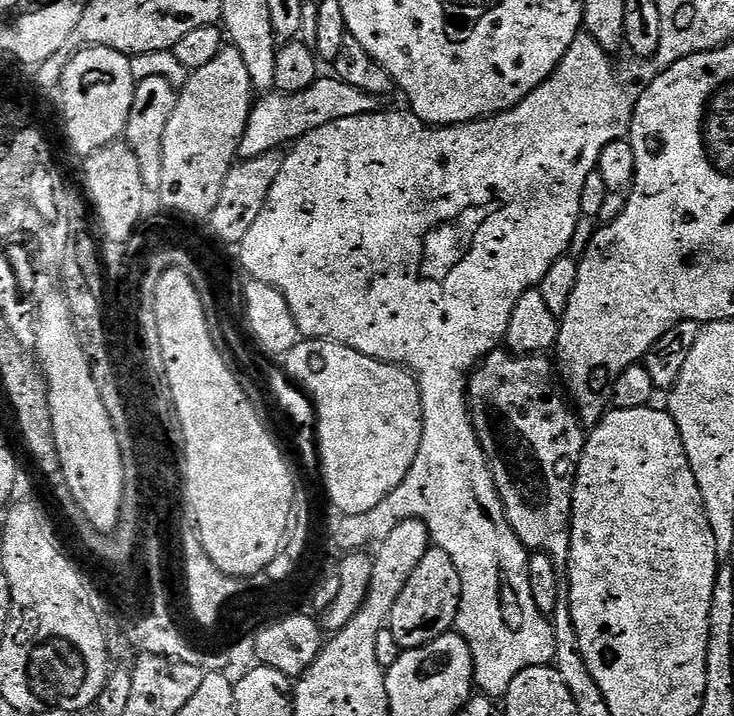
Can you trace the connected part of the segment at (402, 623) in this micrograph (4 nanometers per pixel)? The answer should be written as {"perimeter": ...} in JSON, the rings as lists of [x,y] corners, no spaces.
{"perimeter":[[[435,546],[429,548],[426,558],[418,562],[418,570],[410,574],[410,582],[406,582],[402,594],[398,594],[398,602],[392,607],[390,627],[401,650],[421,648],[445,632],[453,631],[463,599],[464,587],[454,558],[450,558],[446,550]]]}

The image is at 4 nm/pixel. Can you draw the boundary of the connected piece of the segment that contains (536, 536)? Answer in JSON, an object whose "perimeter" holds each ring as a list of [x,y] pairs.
{"perimeter":[[[511,350],[491,352],[470,377],[469,403],[472,424],[480,434],[480,442],[492,466],[492,477],[500,491],[504,509],[508,511],[514,534],[525,548],[545,552],[555,559],[557,565],[564,566],[568,562],[572,541],[576,471],[584,453],[586,428],[575,407],[562,395],[557,369],[548,359],[544,354],[518,356]]]}

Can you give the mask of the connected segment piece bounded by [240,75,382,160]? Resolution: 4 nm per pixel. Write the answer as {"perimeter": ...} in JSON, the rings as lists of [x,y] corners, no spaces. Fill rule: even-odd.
{"perimeter":[[[332,76],[326,77],[325,80],[324,77],[318,78],[301,92],[261,95],[253,103],[246,134],[240,143],[240,156],[246,160],[258,158],[267,152],[283,149],[285,147],[283,144],[291,145],[301,136],[310,134],[330,122],[338,122],[342,118],[358,118],[381,111],[381,97],[366,94],[358,90],[358,86],[350,86],[350,82]]]}

